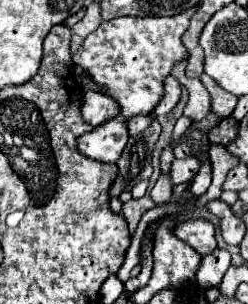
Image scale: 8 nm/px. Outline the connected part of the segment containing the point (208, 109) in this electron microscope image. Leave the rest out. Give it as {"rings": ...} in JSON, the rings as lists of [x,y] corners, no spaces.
{"rings":[[[180,77],[180,83],[188,89],[190,99],[188,99],[188,107],[184,107],[184,115],[190,117],[192,121],[202,121],[212,113],[212,97],[206,91],[206,87],[202,85],[200,79],[188,79],[188,77]]]}

